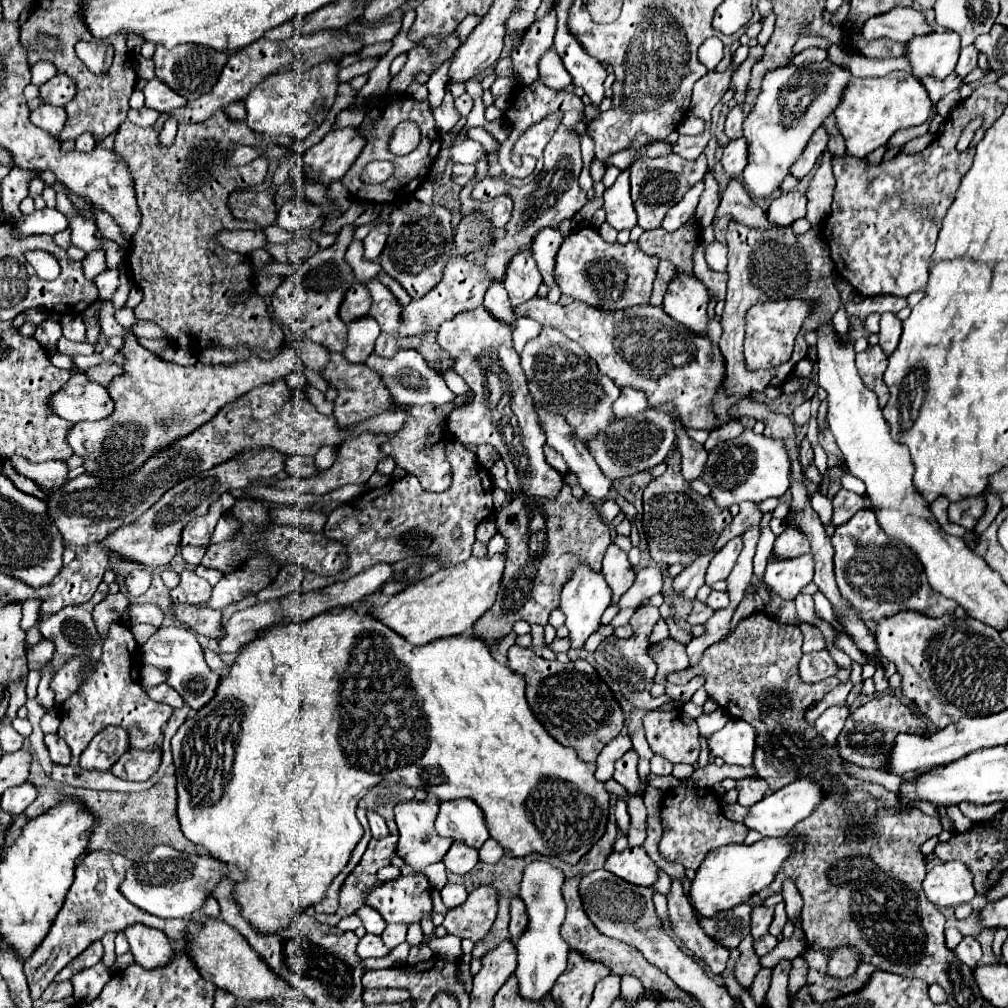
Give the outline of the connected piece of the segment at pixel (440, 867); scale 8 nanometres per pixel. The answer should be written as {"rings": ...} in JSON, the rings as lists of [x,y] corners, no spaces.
{"rings":[[[442,861],[421,870],[430,883],[431,889],[440,891],[447,884],[446,867]]]}

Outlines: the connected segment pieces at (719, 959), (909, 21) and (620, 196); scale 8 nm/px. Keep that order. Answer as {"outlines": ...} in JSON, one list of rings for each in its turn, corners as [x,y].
{"outlines":[[[[672,880],[672,888],[668,892],[668,920],[674,934],[694,952],[694,956],[708,964],[712,974],[720,976],[728,962],[728,950],[714,942],[704,934],[696,918],[692,918],[692,910],[688,906],[688,896],[684,894],[682,880]]],[[[894,8],[888,14],[870,18],[862,30],[862,36],[864,40],[876,40],[888,36],[896,42],[908,42],[916,36],[926,36],[932,32],[934,28],[926,22],[922,12],[914,8]]],[[[628,170],[620,172],[612,188],[604,192],[604,210],[606,222],[614,230],[632,230],[636,226],[636,210],[630,200],[630,178]]]]}

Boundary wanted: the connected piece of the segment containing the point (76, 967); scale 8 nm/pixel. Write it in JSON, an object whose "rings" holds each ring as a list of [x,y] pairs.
{"rings":[[[94,942],[92,946],[88,946],[88,950],[84,950],[84,954],[80,954],[80,958],[74,958],[64,970],[60,970],[60,974],[56,974],[56,982],[64,982],[64,980],[70,980],[76,972],[80,970],[86,970],[94,964],[98,964],[102,960],[102,942]]]}

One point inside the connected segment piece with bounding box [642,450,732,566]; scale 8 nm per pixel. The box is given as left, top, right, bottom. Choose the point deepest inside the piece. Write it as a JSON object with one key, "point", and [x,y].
{"point":[680,524]}

